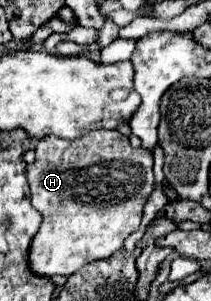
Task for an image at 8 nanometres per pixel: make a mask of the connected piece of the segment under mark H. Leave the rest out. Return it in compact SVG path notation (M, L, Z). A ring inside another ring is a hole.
M97 129L83 139L65 141L61 137L43 137L35 145L35 161L27 169L31 203L43 215L43 221L29 245L31 273L37 277L73 275L83 265L105 259L123 247L123 241L139 227L143 205L155 189L153 157L145 149L133 149L129 139L119 131Z

